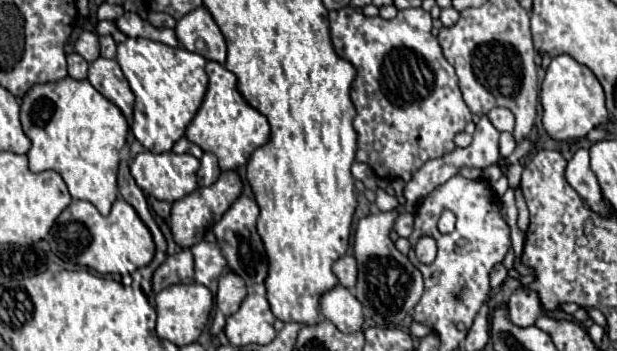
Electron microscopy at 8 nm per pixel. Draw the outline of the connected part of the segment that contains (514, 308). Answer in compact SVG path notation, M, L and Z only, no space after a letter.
M519 288L513 292L509 300L509 320L519 328L529 328L535 324L541 314L541 304L535 292L527 288Z

